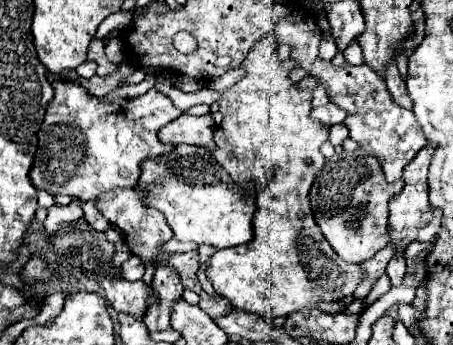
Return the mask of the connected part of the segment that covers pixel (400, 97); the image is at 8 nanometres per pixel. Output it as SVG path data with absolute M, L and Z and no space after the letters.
M388 65L386 69L386 77L384 77L386 85L388 85L388 91L392 93L392 97L396 99L396 103L400 103L400 107L412 107L412 101L408 99L408 93L406 93L406 81L400 77L396 65Z

